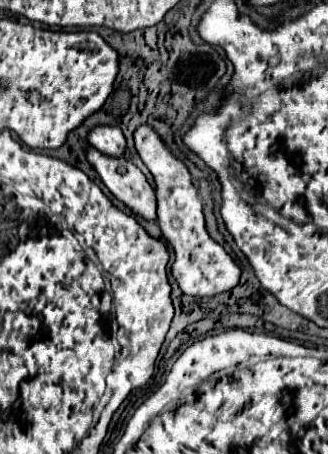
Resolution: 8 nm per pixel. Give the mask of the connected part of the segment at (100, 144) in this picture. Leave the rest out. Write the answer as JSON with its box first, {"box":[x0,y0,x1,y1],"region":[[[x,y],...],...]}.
{"box":[90,126,126,158],"region":[[[96,126],[90,132],[90,144],[108,158],[122,158],[126,152],[126,138],[118,126]]]}

